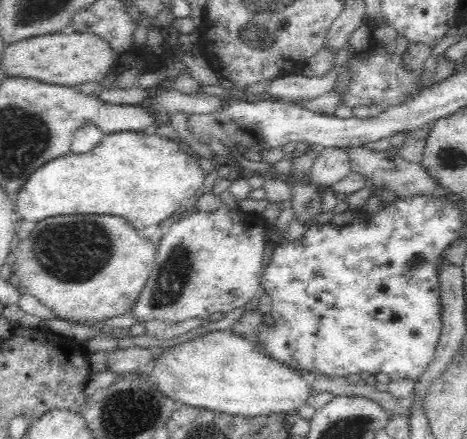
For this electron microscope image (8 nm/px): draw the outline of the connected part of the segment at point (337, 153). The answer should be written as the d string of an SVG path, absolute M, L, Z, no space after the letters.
M345 147L321 148L318 156L310 167L308 181L318 188L328 189L351 171L351 162Z

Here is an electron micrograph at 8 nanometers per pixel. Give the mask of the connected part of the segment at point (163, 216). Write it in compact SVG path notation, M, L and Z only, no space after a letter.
M126 131L126 132L115 132L109 135L104 135L104 138L100 140L98 146L85 152L84 154L65 154L63 157L58 157L49 160L47 163L42 164L40 168L36 168L32 172L30 178L22 184L22 188L18 190L16 196L17 208L14 211L20 214L20 218L24 220L30 220L32 222L40 222L50 216L58 215L72 215L72 214L118 214L118 216L124 216L132 226L136 226L137 230L147 228L154 228L157 226L165 226L169 221L172 214L178 214L178 208L181 208L183 204L180 202L186 201L190 196L194 196L198 189L203 186L205 182L205 171L200 167L198 160L185 149L184 146L180 145L177 140L172 138L165 138L153 131Z

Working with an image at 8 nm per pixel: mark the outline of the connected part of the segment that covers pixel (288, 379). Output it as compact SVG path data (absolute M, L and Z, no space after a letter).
M229 329L210 330L202 338L168 348L147 372L149 379L172 400L229 415L292 414L302 405L312 403L314 396L312 387L296 369L278 363L260 351L254 341L246 340Z

